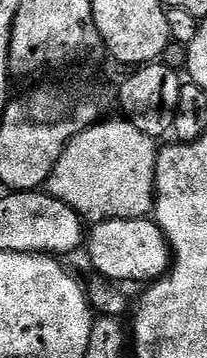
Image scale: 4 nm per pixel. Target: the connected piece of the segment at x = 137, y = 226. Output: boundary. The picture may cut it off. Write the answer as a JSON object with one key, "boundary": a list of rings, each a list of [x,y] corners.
{"boundary":[[[114,218],[97,220],[87,229],[88,260],[97,277],[113,282],[129,280],[132,284],[147,285],[165,276],[172,267],[172,250],[164,231],[152,218]]]}

